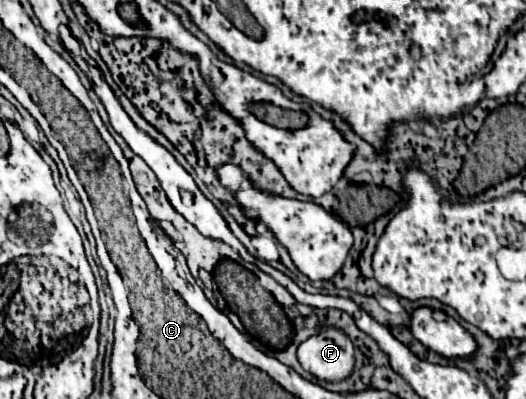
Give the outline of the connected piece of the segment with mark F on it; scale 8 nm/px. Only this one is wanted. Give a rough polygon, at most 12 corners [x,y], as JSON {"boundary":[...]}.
{"boundary":[[335,327],[301,343],[305,371],[331,383],[355,369],[353,343]]}

